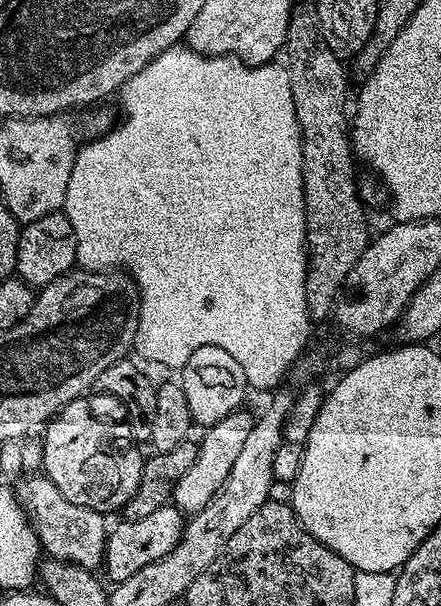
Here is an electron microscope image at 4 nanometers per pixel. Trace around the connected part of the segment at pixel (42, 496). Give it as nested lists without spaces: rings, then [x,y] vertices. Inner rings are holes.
[[[31,474],[23,484],[21,500],[29,509],[30,519],[42,551],[54,560],[68,560],[85,569],[95,570],[103,563],[107,552],[109,524],[106,524],[104,513],[94,512],[85,506],[77,506],[53,486],[48,476]],[[31,507],[31,508],[30,508]]]

